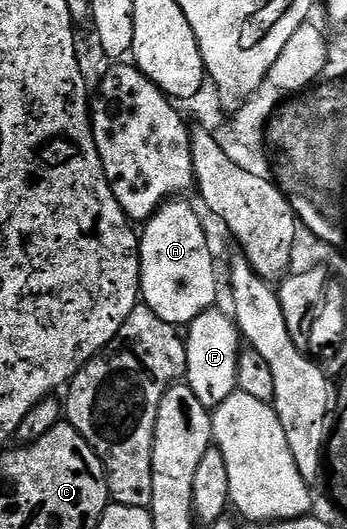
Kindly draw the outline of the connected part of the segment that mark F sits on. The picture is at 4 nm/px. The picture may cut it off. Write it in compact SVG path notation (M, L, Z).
M216 307L206 310L186 329L188 346L186 383L194 391L198 403L202 403L209 411L218 408L231 393L237 392L238 359L242 352L242 338L235 320L227 312L219 313L218 310Z

